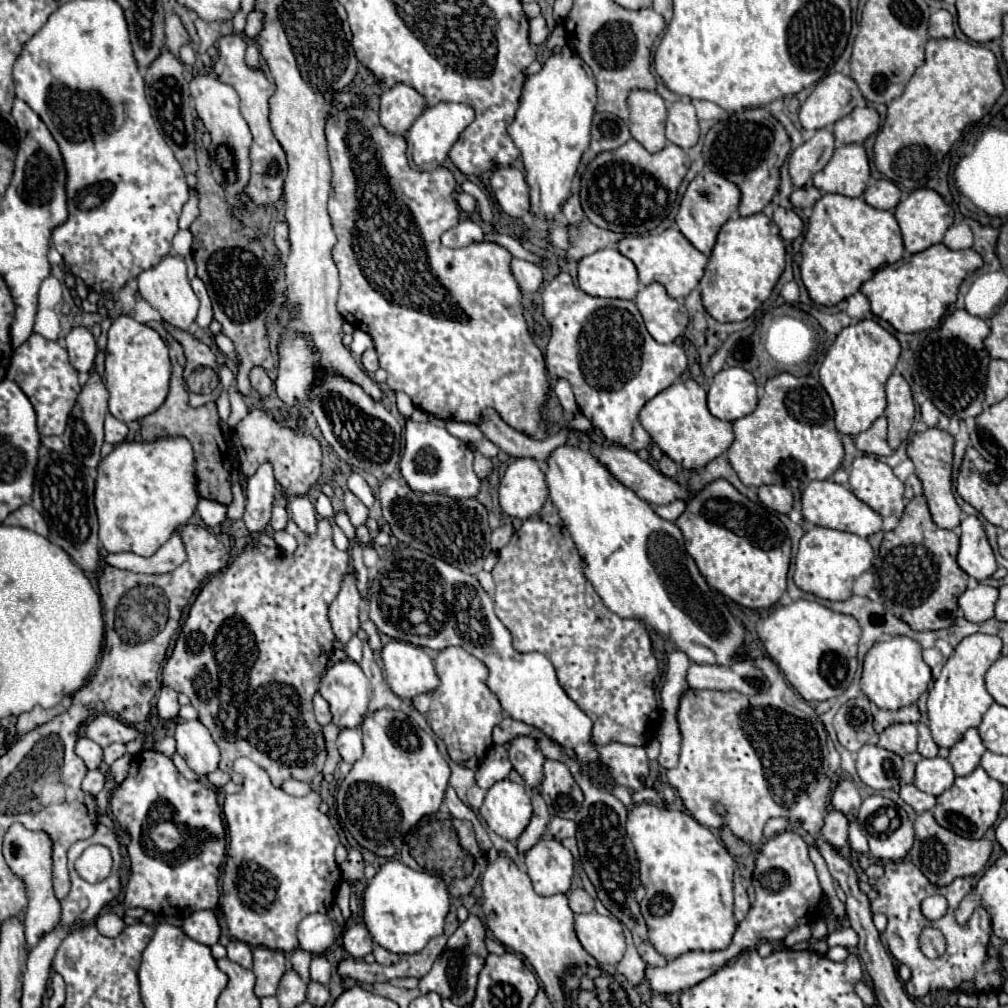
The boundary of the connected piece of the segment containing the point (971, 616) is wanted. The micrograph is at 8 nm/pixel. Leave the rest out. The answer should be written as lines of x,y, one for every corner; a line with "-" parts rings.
977,584
975,588
969,588
959,596
959,608
963,610
967,620
985,622
993,618
993,606
997,602
997,596
999,596
997,588

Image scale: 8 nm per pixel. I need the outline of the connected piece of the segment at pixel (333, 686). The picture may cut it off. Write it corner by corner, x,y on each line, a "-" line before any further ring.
351,660
331,664
321,678
319,692
331,706
333,724
357,728
363,722
371,698
371,682
359,664

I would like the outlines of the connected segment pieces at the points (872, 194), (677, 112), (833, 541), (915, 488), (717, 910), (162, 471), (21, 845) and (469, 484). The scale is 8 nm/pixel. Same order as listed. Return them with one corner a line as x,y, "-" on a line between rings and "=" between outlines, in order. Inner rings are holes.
887,178
877,180
875,184
871,184
865,190
865,202
871,204
873,208
881,208
881,210
895,210
899,198
901,198
901,190
=
679,100
669,108
667,114
667,138
689,150
699,140
699,122
695,116
695,108
689,100
=
813,526
803,534
799,542
793,580
801,590
811,592
813,596
825,600
847,600
853,594
855,578
871,568
873,556
875,552
867,538
833,528
=
911,474
911,476
907,478
907,482
905,482
905,498
911,500
911,498
915,498
915,496
919,496
919,494
923,494
921,482
919,482
919,478
917,478
915,474
=
641,804
629,812
627,834
641,858
641,884
647,890
641,900
641,914
655,950
673,960
693,950
727,948
737,926
733,918
736,862
713,832
687,812
=
161,438
157,442
121,442
99,462
95,482
95,510
99,518
99,540
107,552
133,552
153,556
169,536
189,522
199,502
195,490
195,456
185,438
=
11,824
3,838
3,858
11,872
19,876
27,890
27,910
23,918
25,926
25,938
29,946
35,946
43,934
55,928
55,924
61,918
61,904
55,898
53,884
51,884
51,870
53,870
53,858
51,858
51,840
47,832
33,832
27,830
23,824
=
407,420
405,452
401,456
399,468
401,468
401,476
405,478
405,482
413,492
443,494
453,498
475,498
481,488
481,480
473,470
473,458
475,456
471,446
451,436
445,428
435,426
431,422

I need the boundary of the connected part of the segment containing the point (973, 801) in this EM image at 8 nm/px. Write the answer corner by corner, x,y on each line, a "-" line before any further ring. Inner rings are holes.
979,766
969,776
955,778
955,784
941,796
937,796
937,806
931,812
939,822
939,826
963,838
983,838
985,832
997,822
1001,804
1003,804
1003,786

